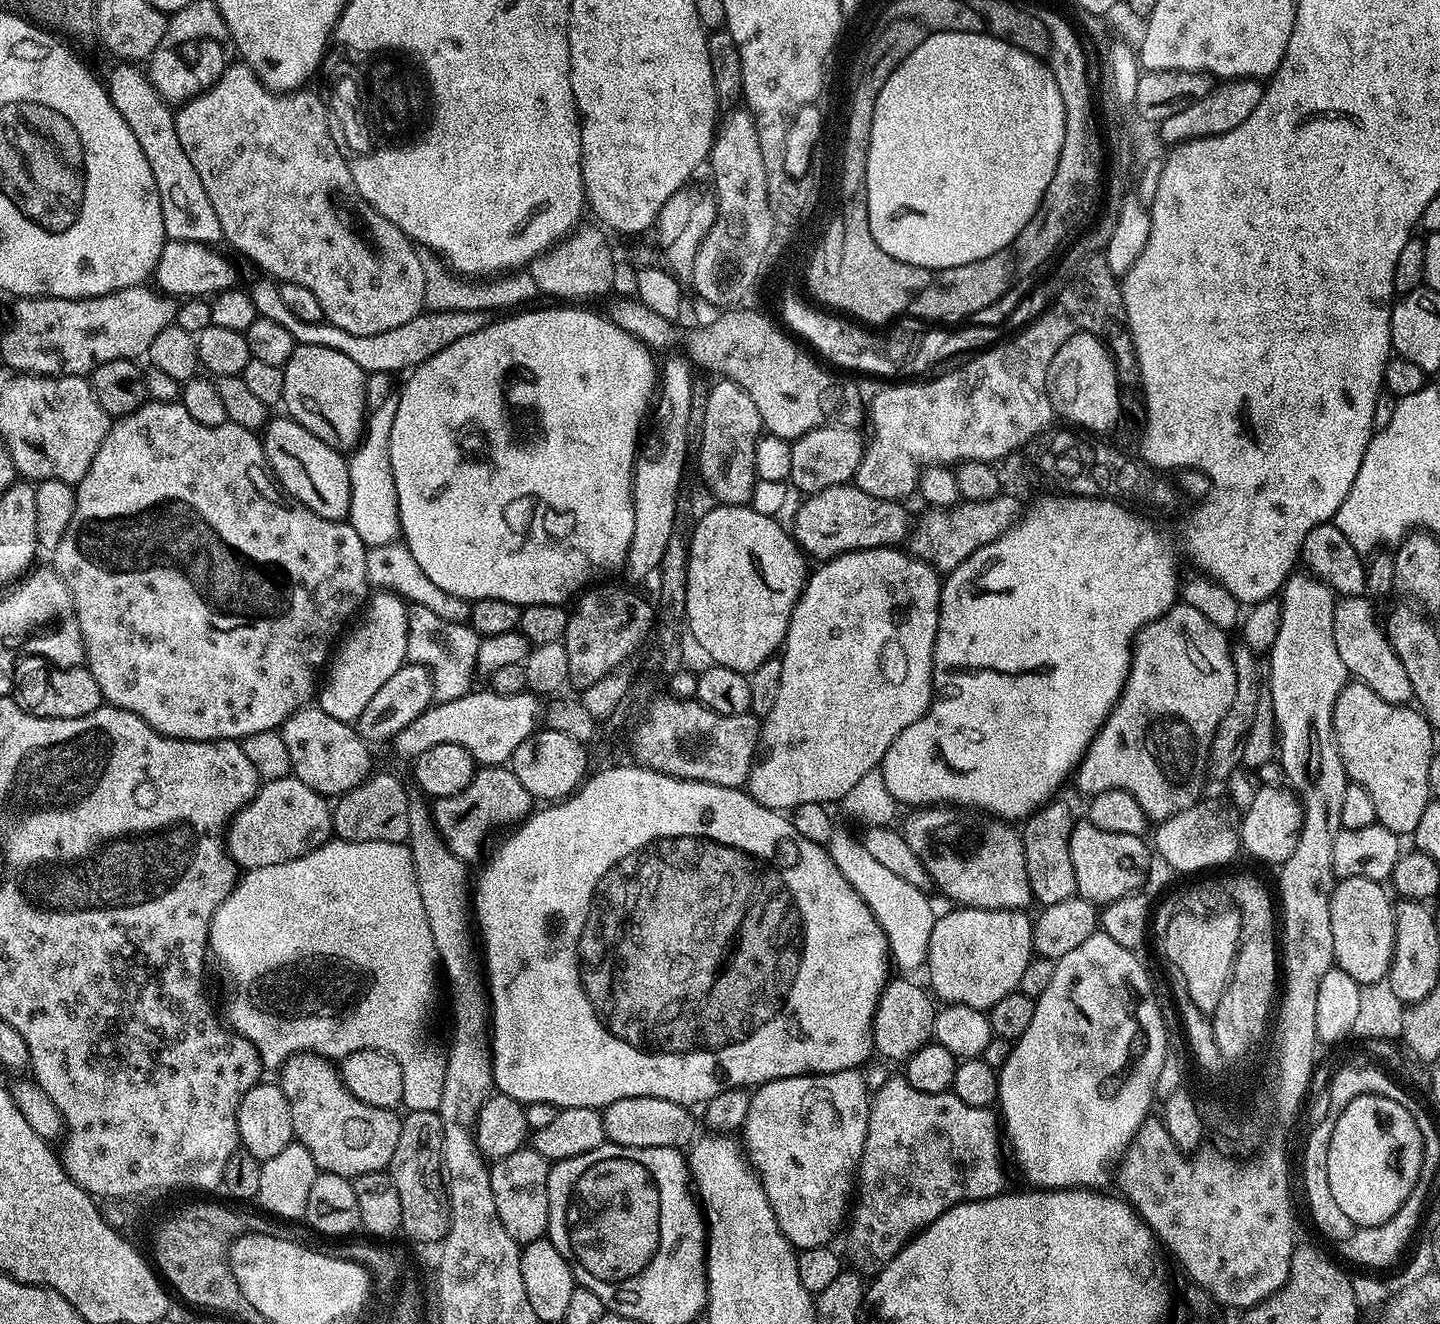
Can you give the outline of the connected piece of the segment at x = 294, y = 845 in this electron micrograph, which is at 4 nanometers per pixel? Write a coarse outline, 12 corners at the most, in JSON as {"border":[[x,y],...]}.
{"border":[[296,775],[266,780],[228,822],[241,869],[333,839],[329,801]]}

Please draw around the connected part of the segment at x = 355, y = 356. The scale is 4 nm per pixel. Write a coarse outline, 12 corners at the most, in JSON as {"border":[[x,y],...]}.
{"border":[[280,284],[250,285],[257,315],[297,344],[326,346],[366,374],[423,364],[492,321],[489,311],[429,311],[362,335],[303,322]]}

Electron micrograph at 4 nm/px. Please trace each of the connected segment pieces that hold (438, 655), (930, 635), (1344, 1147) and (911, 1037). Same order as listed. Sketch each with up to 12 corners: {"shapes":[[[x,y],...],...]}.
{"shapes":[[[426,607],[409,613],[408,660],[433,697],[471,691],[481,639]],[[807,577],[746,791],[828,806],[934,699],[942,580]],[[1394,1098],[1351,1100],[1328,1170],[1362,1228],[1394,1218],[1423,1138]],[[912,980],[885,984],[872,1043],[906,1062],[933,1039],[938,1008]]]}

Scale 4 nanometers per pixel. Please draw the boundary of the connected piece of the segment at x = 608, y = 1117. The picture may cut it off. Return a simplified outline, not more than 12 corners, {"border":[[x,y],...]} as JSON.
{"border":[[636,1096],[603,1109],[605,1139],[635,1148],[684,1148],[687,1105]]}

